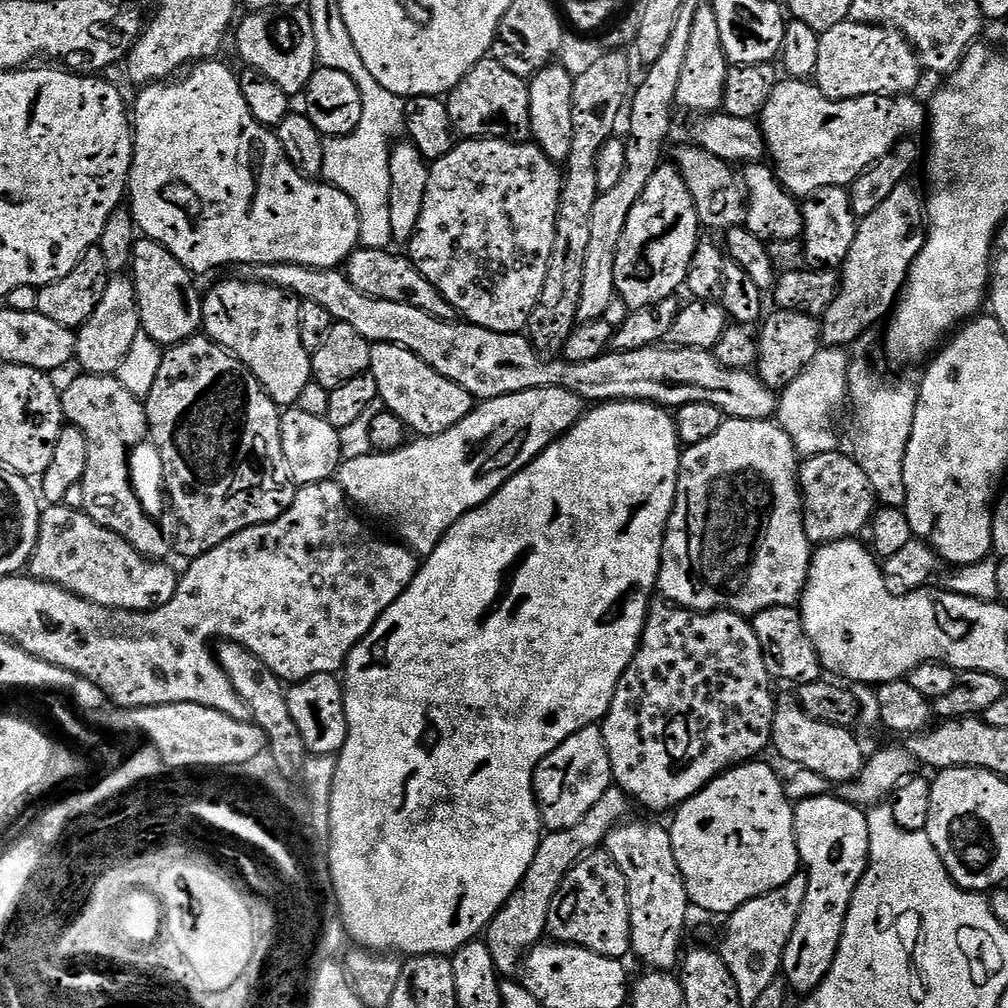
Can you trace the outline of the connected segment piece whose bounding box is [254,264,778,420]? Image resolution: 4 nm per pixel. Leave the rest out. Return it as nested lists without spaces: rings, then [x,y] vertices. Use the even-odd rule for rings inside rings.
[[[261,264],[255,272],[255,279],[259,283],[272,284],[275,288],[281,288],[284,292],[289,292],[291,296],[296,296],[306,302],[318,302],[318,306],[323,306],[335,323],[345,324],[358,330],[358,334],[362,334],[362,338],[366,338],[372,344],[393,344],[410,350],[418,358],[422,358],[422,362],[438,370],[438,374],[450,378],[450,382],[458,382],[462,390],[466,390],[480,402],[502,398],[506,394],[518,394],[522,390],[561,388],[570,390],[570,394],[574,394],[592,406],[622,400],[639,400],[665,410],[675,410],[690,402],[710,402],[710,406],[718,406],[718,410],[722,410],[725,417],[734,420],[772,420],[776,414],[777,393],[771,392],[760,381],[755,371],[727,368],[719,364],[711,352],[703,352],[697,348],[653,346],[629,352],[609,350],[590,362],[570,362],[563,358],[541,356],[524,334],[495,332],[467,322],[439,320],[422,310],[414,310],[414,306],[406,306],[402,302],[386,302],[382,298],[370,298],[354,290],[347,275],[334,268],[311,268],[297,264]]]

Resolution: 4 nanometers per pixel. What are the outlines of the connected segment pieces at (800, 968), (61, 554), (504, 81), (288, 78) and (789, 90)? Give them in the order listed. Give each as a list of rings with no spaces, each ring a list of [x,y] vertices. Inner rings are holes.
[[[839,795],[808,796],[794,808],[796,845],[803,871],[808,873],[806,902],[786,946],[782,975],[793,993],[812,992],[830,970],[838,954],[846,914],[854,890],[868,868],[870,830],[863,807],[841,800]]]
[[[64,503],[45,507],[40,514],[38,542],[32,551],[32,559],[28,562],[27,571],[35,579],[57,584],[67,592],[75,592],[84,600],[103,608],[112,608],[115,612],[153,612],[165,608],[174,598],[180,585],[178,572],[164,560],[150,560],[134,550],[130,542],[126,542],[114,530],[106,530],[87,516],[83,510],[70,510]]]
[[[479,60],[470,74],[466,74],[466,78],[462,78],[462,82],[447,93],[446,103],[450,110],[450,122],[461,137],[503,138],[517,142],[529,139],[532,127],[528,80],[518,74],[510,74],[510,70],[497,60]]]
[[[307,7],[274,8],[271,12],[248,12],[245,20],[235,29],[236,48],[247,67],[261,72],[274,86],[278,86],[290,98],[296,98],[304,91],[310,78],[316,73],[316,47],[314,26],[310,26]]]
[[[781,79],[758,117],[764,147],[780,184],[797,198],[807,198],[826,186],[847,188],[899,140],[925,127],[926,108],[916,98],[905,94],[831,100],[808,80]]]

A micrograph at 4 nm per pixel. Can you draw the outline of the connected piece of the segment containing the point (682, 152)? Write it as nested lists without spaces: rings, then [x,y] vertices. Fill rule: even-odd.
[[[688,142],[677,150],[674,167],[682,174],[686,190],[690,190],[690,198],[694,198],[694,210],[705,229],[727,230],[744,224],[746,193],[743,183],[738,179],[737,169],[727,160],[714,158],[714,154],[710,154],[705,148]]]

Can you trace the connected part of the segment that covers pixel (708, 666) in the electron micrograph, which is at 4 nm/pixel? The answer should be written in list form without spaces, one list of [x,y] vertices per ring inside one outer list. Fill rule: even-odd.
[[[663,598],[653,599],[648,608],[646,626],[642,630],[642,638],[630,666],[622,674],[614,690],[614,698],[610,702],[610,710],[602,721],[600,733],[606,742],[606,750],[610,754],[612,779],[615,787],[624,791],[633,801],[636,800],[644,808],[653,808],[656,812],[675,810],[698,794],[717,776],[727,772],[729,768],[739,768],[741,764],[755,761],[764,751],[769,751],[772,742],[772,727],[776,713],[777,697],[772,696],[774,681],[766,670],[766,662],[762,662],[762,646],[758,646],[758,634],[754,634],[752,621],[747,616],[736,612],[692,612],[688,608],[680,608],[669,604]]]

